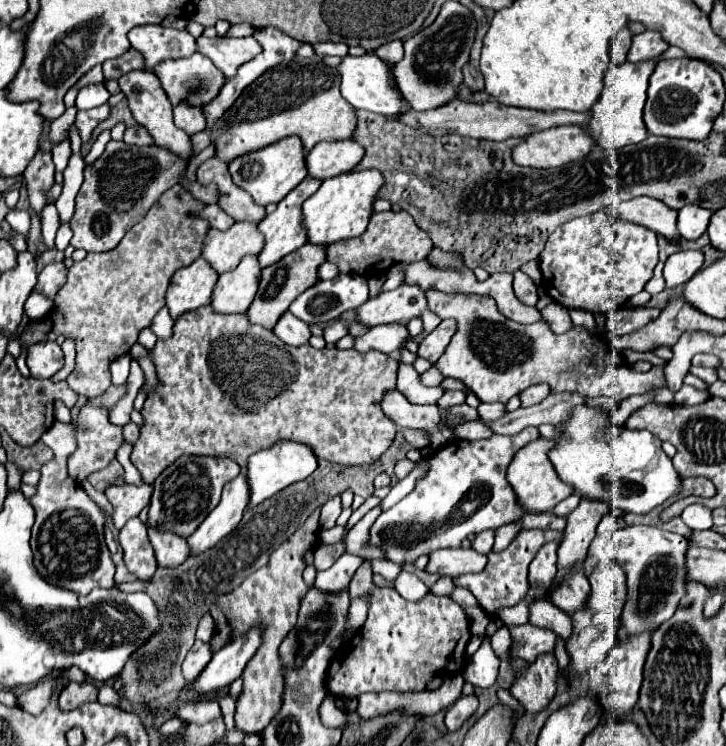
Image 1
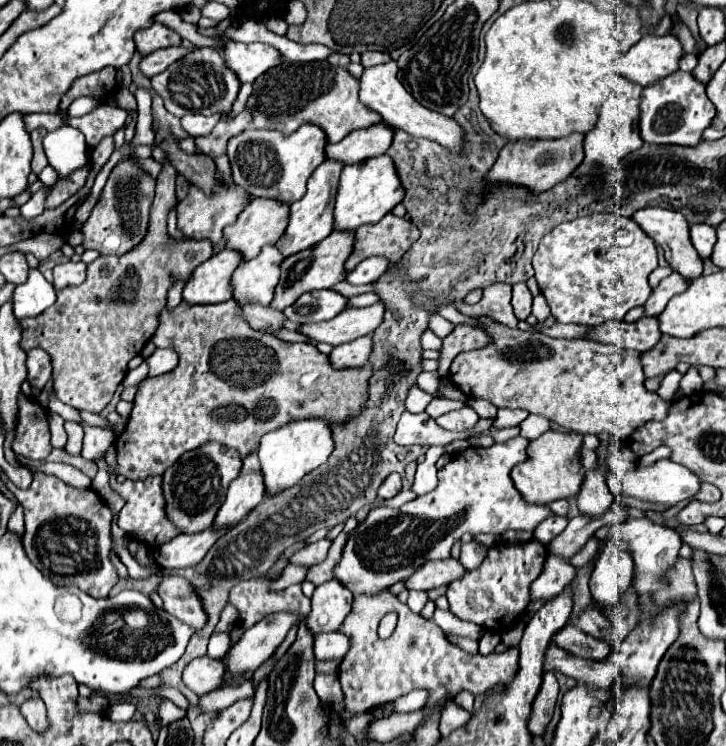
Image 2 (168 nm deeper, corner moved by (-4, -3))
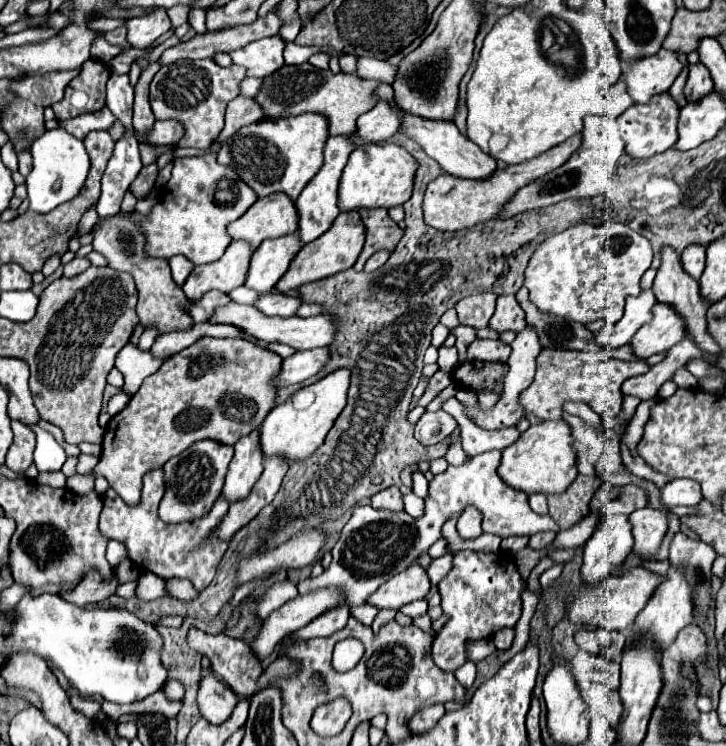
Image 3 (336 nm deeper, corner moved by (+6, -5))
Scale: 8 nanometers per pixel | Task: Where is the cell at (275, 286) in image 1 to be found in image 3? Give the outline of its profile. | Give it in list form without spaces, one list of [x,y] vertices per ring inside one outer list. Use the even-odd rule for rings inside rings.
[[[357,210],[341,212],[335,218],[333,226],[321,238],[317,238],[317,242],[309,242],[309,246],[303,246],[299,250],[299,254],[293,258],[289,270],[281,276],[281,280],[277,282],[275,288],[281,292],[297,290],[299,286],[303,286],[307,282],[315,282],[315,280],[327,278],[331,274],[337,274],[345,268],[351,268],[363,250],[363,242],[365,242],[365,224],[361,222],[359,212]]]

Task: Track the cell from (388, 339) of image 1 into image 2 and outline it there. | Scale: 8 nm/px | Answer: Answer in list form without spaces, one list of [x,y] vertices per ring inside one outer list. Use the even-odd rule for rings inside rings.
[[[371,334],[361,336],[359,340],[341,344],[329,354],[331,364],[335,368],[361,368],[367,364],[367,360],[371,356],[371,344],[373,344]]]

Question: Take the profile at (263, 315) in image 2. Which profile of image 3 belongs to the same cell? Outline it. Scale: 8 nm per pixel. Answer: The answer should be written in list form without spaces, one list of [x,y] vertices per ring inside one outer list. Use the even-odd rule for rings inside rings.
[[[209,290],[205,296],[201,296],[201,300],[191,300],[189,306],[185,308],[189,312],[189,316],[193,318],[193,322],[201,324],[201,322],[209,322],[209,316],[213,314],[213,310],[217,306],[229,304],[229,296],[219,292],[219,290]]]

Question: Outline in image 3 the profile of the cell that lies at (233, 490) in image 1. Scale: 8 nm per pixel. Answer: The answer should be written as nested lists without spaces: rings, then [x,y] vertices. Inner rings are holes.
[[[255,430],[245,438],[239,438],[233,446],[235,456],[229,464],[225,486],[223,486],[223,496],[229,502],[243,500],[255,486],[257,478],[261,476],[263,454],[261,454],[261,442],[257,442],[257,438],[259,434]]]

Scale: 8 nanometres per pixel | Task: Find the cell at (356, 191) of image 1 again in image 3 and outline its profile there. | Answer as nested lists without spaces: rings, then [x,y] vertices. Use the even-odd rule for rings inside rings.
[[[365,144],[351,152],[349,162],[343,170],[341,184],[339,184],[339,204],[341,210],[357,210],[357,208],[393,208],[401,206],[405,200],[411,198],[413,180],[415,180],[417,160],[397,144]]]

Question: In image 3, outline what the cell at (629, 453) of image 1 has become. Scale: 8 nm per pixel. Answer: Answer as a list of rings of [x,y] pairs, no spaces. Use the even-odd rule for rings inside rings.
[[[675,478],[661,490],[661,502],[665,506],[697,506],[703,500],[699,482],[687,480],[687,478]]]

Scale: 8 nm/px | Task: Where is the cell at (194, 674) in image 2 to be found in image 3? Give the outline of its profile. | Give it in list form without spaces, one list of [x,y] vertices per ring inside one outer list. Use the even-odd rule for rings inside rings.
[[[207,674],[201,680],[197,702],[199,702],[199,710],[201,710],[203,718],[209,720],[211,724],[219,726],[221,722],[225,722],[229,718],[229,714],[233,712],[233,706],[239,702],[239,698],[225,684],[221,684],[215,678],[215,674]]]

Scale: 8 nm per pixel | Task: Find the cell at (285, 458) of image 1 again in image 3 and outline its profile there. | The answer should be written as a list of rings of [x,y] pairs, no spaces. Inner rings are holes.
[[[339,368],[325,378],[317,380],[311,386],[305,386],[291,394],[283,404],[277,404],[269,416],[265,418],[261,426],[261,448],[263,454],[277,454],[287,458],[289,462],[293,460],[305,460],[311,456],[325,440],[327,432],[331,430],[333,422],[341,414],[347,402],[347,390],[349,390],[349,368]]]

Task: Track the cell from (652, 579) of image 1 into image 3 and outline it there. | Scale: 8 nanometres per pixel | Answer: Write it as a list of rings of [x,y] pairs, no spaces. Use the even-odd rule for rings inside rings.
[[[645,506],[641,510],[635,510],[629,516],[629,520],[633,524],[635,550],[641,552],[643,558],[653,554],[653,550],[657,550],[661,540],[665,538],[667,524],[669,524],[667,514],[669,514],[667,506],[661,506],[661,508]]]

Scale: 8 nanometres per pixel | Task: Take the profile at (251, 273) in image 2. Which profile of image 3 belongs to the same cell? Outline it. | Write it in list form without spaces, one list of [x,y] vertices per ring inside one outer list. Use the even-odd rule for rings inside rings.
[[[289,232],[281,238],[269,238],[251,256],[251,266],[247,272],[245,286],[253,288],[257,294],[269,292],[277,280],[289,270],[289,262],[301,250],[297,242],[297,232]]]

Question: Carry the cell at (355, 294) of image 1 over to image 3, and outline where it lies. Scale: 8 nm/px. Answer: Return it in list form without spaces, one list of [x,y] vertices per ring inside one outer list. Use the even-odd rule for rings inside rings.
[[[261,294],[255,300],[255,308],[269,316],[295,316],[295,310],[301,306],[301,300],[295,296],[281,294]]]

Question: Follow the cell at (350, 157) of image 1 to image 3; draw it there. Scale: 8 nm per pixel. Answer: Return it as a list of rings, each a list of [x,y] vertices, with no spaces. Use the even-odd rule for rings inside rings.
[[[377,102],[373,110],[365,112],[357,122],[355,142],[357,146],[369,142],[385,142],[389,136],[401,130],[401,106],[393,102],[393,106],[385,106],[385,102]]]

